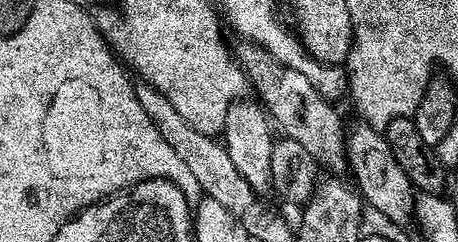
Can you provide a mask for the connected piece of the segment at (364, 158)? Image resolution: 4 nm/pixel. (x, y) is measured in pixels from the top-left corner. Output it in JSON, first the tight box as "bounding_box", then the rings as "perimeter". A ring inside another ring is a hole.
{"bounding_box":[347,121,416,223],"perimeter":[[[360,121],[357,124],[347,134],[347,162],[349,170],[354,173],[358,193],[369,208],[374,207],[392,222],[402,223],[406,219],[411,220],[416,200],[412,181],[396,161],[385,136],[366,122]]]}

